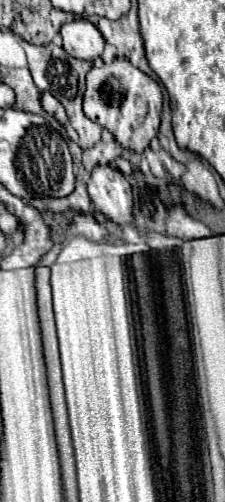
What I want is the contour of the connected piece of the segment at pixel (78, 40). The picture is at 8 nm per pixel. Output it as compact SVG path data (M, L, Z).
M76 18L62 24L60 34L64 38L64 50L74 58L94 62L104 52L104 38L100 30L86 18Z

